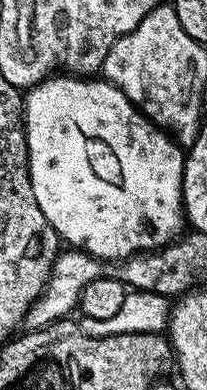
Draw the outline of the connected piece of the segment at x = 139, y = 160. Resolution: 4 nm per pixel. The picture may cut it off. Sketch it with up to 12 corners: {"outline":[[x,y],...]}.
{"outline":[[102,78],[26,93],[33,198],[122,262],[179,239],[184,149]]}

